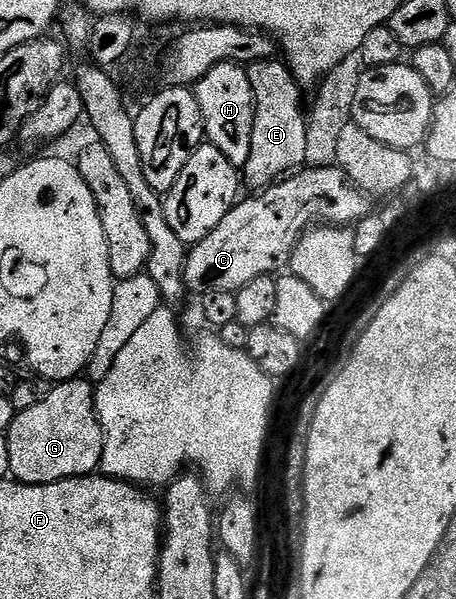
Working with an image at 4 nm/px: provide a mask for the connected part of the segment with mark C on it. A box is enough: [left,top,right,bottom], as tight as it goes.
[185,165,373,297]

